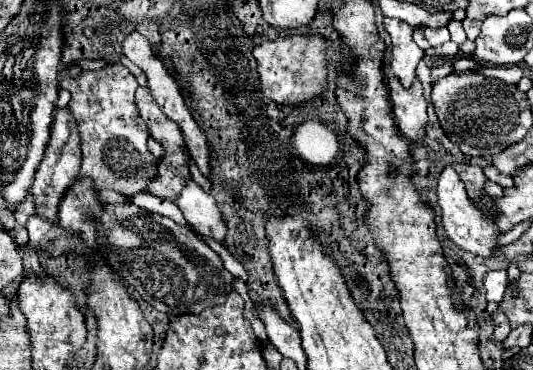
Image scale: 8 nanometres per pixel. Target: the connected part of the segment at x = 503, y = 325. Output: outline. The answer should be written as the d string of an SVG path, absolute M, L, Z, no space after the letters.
M489 302L489 304L487 304L487 312L491 314L493 324L495 324L493 340L495 340L495 342L505 340L505 338L507 338L507 334L511 332L511 328L509 328L509 320L505 318L505 314L501 314L501 312L499 312L499 306L497 306L497 304L493 304L493 302Z

